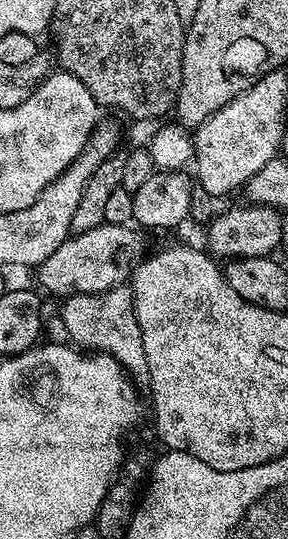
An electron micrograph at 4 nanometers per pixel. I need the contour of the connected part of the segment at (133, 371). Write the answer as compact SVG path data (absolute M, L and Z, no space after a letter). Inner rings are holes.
M128 284L117 285L102 293L76 293L74 297L66 297L60 302L61 321L69 332L68 340L74 346L85 351L96 351L99 353L110 353L121 366L124 367L130 378L148 378L147 355L143 351L143 331L139 331L139 319L135 319L133 310L133 290Z

